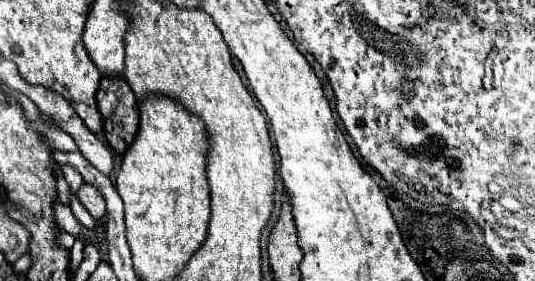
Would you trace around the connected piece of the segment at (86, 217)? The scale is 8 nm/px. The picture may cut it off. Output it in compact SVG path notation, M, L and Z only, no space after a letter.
M72 196L72 204L70 204L70 206L72 206L74 216L76 216L76 218L86 226L86 228L96 228L96 224L98 224L98 222L90 216L90 212L80 204L80 200L78 200L76 196Z

